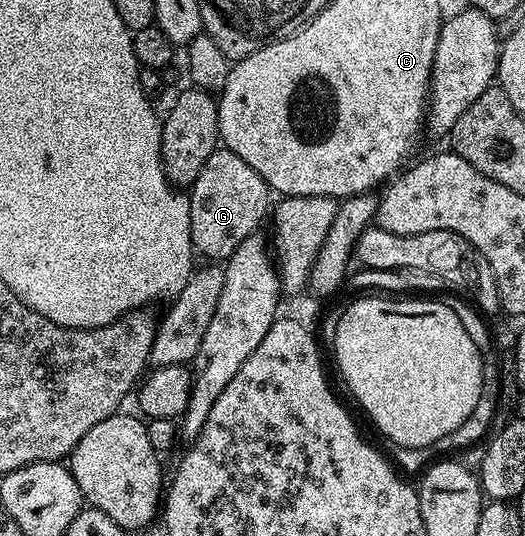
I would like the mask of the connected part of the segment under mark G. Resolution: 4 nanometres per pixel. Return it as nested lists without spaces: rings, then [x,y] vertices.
[[[223,147],[216,148],[210,155],[210,159],[206,159],[206,163],[202,163],[202,171],[198,171],[198,179],[194,179],[188,193],[193,250],[199,256],[201,253],[202,256],[208,257],[204,259],[227,259],[238,247],[238,243],[242,243],[242,239],[257,232],[263,221],[265,224],[270,213],[268,197],[270,198],[268,184],[264,182],[262,175],[258,175],[258,171],[254,171],[254,167],[250,167],[250,163],[238,159],[238,155],[234,155],[234,151]]]

